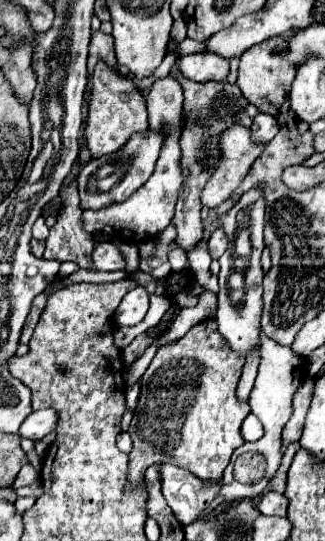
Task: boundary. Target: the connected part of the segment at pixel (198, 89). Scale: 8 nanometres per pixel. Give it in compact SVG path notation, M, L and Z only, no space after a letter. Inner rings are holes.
M178 61L172 65L172 75L178 77L178 83L182 85L184 91L184 113L186 113L186 125L180 137L180 147L182 147L182 169L184 169L184 185L176 203L176 215L174 223L178 227L178 237L176 243L182 249L194 247L202 239L202 219L200 219L200 193L202 187L208 183L210 175L214 173L214 167L218 167L222 151L218 147L218 139L222 137L222 131L230 129L236 125L236 117L244 113L244 107L248 105L246 97L238 91L236 85L230 83L194 83L186 77L180 75L178 71Z

